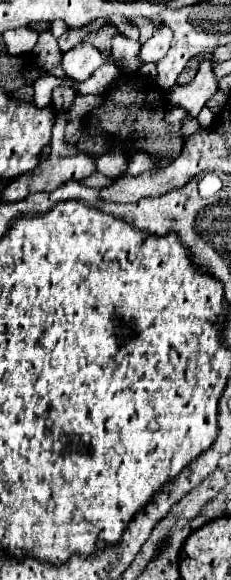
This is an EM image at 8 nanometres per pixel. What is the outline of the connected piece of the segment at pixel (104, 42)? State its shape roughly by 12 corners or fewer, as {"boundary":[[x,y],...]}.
{"boundary":[[112,24],[94,32],[94,46],[110,54],[110,38],[116,28]]}

